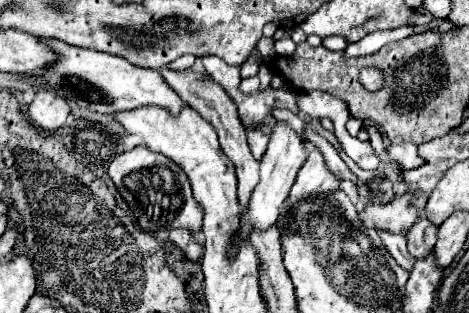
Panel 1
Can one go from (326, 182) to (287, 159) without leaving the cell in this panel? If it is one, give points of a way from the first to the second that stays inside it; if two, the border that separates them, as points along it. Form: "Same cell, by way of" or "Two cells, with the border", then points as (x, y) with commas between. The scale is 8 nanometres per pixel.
Two cells, with the border (277, 225), (284, 202), (288, 199), (298, 172), (304, 165), (304, 162), (306, 162), (311, 148)

